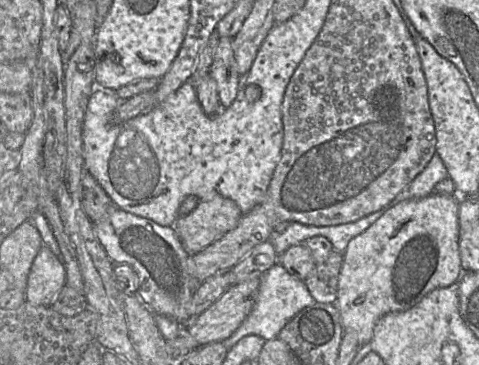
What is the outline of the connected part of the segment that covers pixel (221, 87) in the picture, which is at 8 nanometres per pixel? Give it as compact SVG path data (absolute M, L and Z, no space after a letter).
M220 38L209 75L216 81L220 105L226 109L235 101L241 79L232 49L233 38Z

